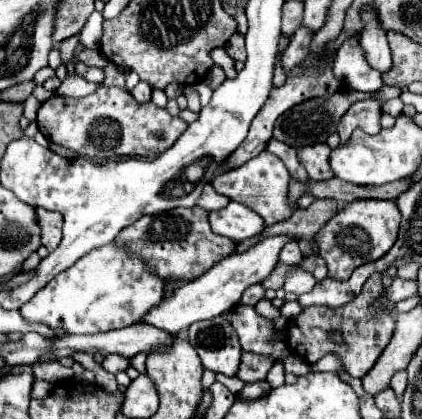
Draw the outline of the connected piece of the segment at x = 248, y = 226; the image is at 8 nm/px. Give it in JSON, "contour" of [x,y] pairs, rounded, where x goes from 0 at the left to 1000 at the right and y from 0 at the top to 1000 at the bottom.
{"contour":[[[547,480],[533,499],[500,504],[495,537],[505,556],[543,566],[557,580],[595,570],[628,542],[623,523],[604,504],[585,499],[585,489],[566,489],[562,480]]]}

